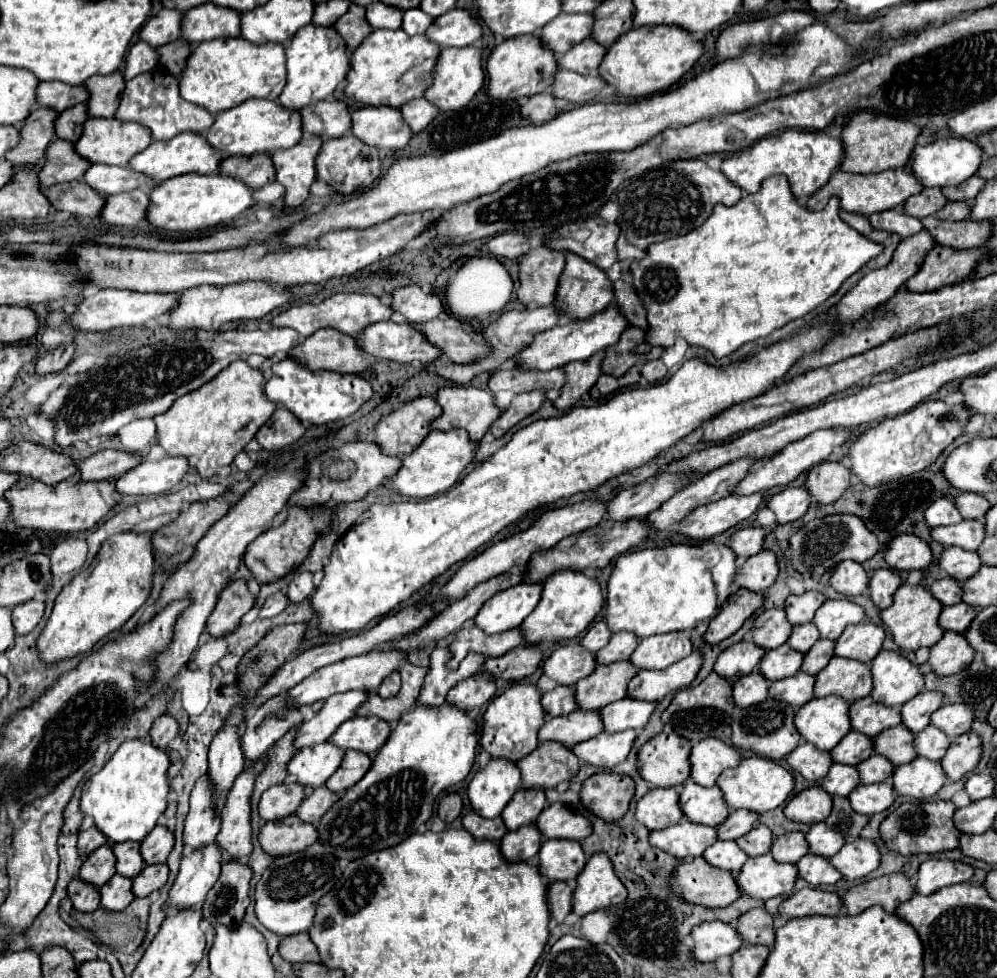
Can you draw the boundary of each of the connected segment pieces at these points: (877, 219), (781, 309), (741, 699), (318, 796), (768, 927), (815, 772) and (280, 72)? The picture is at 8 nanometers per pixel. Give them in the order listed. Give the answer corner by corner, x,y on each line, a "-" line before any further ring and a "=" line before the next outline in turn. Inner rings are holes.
900,207
890,209
890,211
882,211
882,213
874,213
868,219
874,225
874,229
898,233
902,239
910,237
910,235
914,235
922,229
922,221
916,219
916,217
906,215
=
772,175
764,179
758,193
742,197
736,205
716,205
710,219
692,233
650,245
646,257
630,267
634,287
648,309
650,323
646,339
634,351
645,354
655,346
672,347
678,337
684,337
690,345
706,347
720,359
734,353
744,343
768,337
786,323
814,311
834,295
850,275
884,249
884,245
850,229
838,213
838,197
832,197
822,211
808,211
792,195
788,179
=
752,671
740,677
732,687
734,687
732,697
734,697
736,707
758,705
760,701
768,697
768,681
758,671
=
318,787
312,793
308,793
302,801
302,805
296,809
296,815
306,821
316,825
320,821
320,817
338,801
336,793
330,793
326,787
=
752,909
750,913
744,913
738,919
736,925
738,935
742,941
750,945
774,945
774,925
772,925
772,915
766,913
764,909
=
800,743
792,753
788,753
786,763
792,771
800,773
810,783
820,781
832,765
828,751
818,751
810,743
=
240,37
204,41
194,47
190,57
186,59
186,69
182,71
178,83
180,97
208,109
208,113
212,115
228,111
248,99
274,101
286,83
284,61
284,47
278,43
250,45

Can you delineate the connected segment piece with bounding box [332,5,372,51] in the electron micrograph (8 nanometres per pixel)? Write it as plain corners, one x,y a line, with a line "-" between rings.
350,5
350,9
332,25
332,29
342,35
348,51
354,51
362,39
372,31
364,19
364,7

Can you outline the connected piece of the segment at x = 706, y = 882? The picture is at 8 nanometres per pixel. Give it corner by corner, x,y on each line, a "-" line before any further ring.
702,857
682,861
670,877
672,893
692,905
726,907
740,897
730,871
710,867

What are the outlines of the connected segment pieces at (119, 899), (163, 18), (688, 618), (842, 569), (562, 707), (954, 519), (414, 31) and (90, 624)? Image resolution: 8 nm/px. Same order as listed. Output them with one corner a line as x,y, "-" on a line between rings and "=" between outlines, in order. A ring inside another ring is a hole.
114,875
98,891
100,891
100,907
102,909
122,911
134,899
134,895
132,895
132,879
122,877
122,875
=
162,9
156,17
148,19
140,29
140,39
150,43
152,47
166,45
180,37
180,19
182,13
174,9
=
712,541
624,553
616,559
608,579
604,621
612,633
630,631
640,639
656,633
688,631
712,619
731,595
736,555
=
842,561
836,571
830,577
830,587
844,597
856,597
862,595
868,587
870,575
862,569
860,563
854,561
=
558,685
556,689
542,695
542,707
546,709
546,715
550,715
550,717
558,717
558,715
576,711
578,705
574,699
574,689
=
938,499
934,501
928,509
926,509
926,515
924,515
928,527
940,527
940,525
954,525
954,523
960,523
962,517
958,513
958,509
954,507
954,503
950,499
=
408,9
408,11
404,13
404,17
402,17
402,31
404,31
406,35
410,35
410,37
412,37
412,35
422,35
432,21
434,21
434,19
428,17
426,13
422,13
420,9
=
130,531
110,537
110,541
102,543
94,559
96,561
80,571
56,597
50,621
38,639
38,651
48,663
90,651
96,641
118,631
144,605
152,591
156,571
152,533

